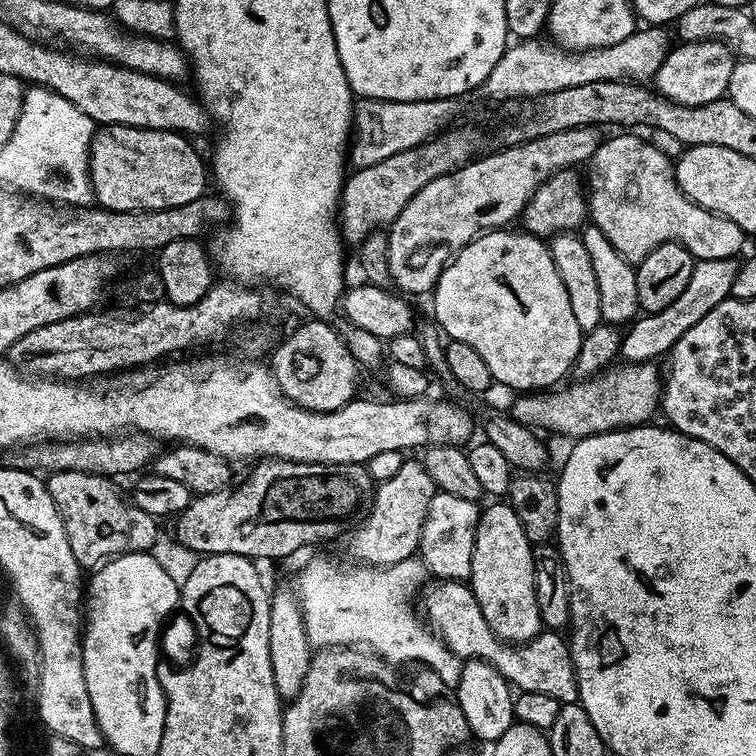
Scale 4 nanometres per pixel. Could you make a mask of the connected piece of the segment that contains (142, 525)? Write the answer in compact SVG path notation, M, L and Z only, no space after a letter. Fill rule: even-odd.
M66 470L51 473L46 483L50 498L54 498L54 506L64 520L70 550L81 569L95 570L119 556L155 549L157 517L138 510L125 493L124 496L120 493L115 479L93 472Z

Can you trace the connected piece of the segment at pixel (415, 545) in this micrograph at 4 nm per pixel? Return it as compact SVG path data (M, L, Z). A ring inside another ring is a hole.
M405 459L394 478L378 484L371 510L351 533L348 552L356 559L353 561L364 566L387 566L413 559L420 546L426 512L430 510L437 491L436 483L424 469L423 463L417 459Z

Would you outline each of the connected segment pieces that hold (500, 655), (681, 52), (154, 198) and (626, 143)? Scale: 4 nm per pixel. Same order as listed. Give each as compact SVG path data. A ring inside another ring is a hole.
M441 580L427 589L428 597L424 608L428 611L427 623L440 640L461 661L484 660L502 678L508 681L513 689L520 692L537 692L550 694L550 698L560 701L561 705L575 704L578 700L576 685L576 667L572 665L572 649L569 641L564 640L559 631L544 630L527 644L513 646L498 639L490 630L471 587L458 580Z
M689 40L686 43L673 47L668 56L662 62L662 66L654 77L655 91L667 100L678 102L682 106L702 106L706 102L725 99L728 87L730 86L730 74L738 63L737 57L731 48L721 40Z
M106 124L97 127L92 145L88 151L88 169L90 170L90 178L92 179L92 194L95 203L101 208L109 208L112 212L149 212L150 210L166 210L174 206L186 206L186 202L194 202L194 198L205 195L204 176L206 180L206 164L200 161L198 153L192 149L193 141L189 137L179 132L163 132L162 130L154 130L153 128L131 128L130 126L122 126L121 124Z
M612 136L608 140L607 137L607 139L600 143L598 150L594 153L591 160L588 161L586 171L588 171L588 180L586 176L586 199L588 201L588 214L591 223L596 224L598 230L602 230L602 234L606 234L606 238L610 238L614 250L618 250L618 254L622 254L622 258L626 258L633 266L642 263L646 258L646 254L650 254L650 250L654 250L658 246L662 246L671 240L686 245L690 250L690 254L696 257L697 260L730 259L741 255L740 251L744 248L746 233L744 233L734 222L730 222L730 218L722 218L718 214L714 214L710 210L698 206L690 198L686 198L686 194L682 194L682 190L676 181L676 169L673 161L666 154L662 154L662 150L655 148L655 146L653 146L647 139L639 140L636 136Z

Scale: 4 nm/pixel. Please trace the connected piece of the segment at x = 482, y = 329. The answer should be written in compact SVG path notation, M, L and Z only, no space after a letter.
M493 230L486 232L467 244L444 267L444 273L438 278L430 299L432 299L432 308L436 311L436 317L434 317L435 323L448 340L466 342L466 346L474 346L474 350L478 350L478 354L482 354L482 359L485 360L486 366L490 366L490 374L497 385L505 384L508 388L520 388L516 390L528 394L533 390L551 389L553 386L561 383L559 380L564 375L567 377L571 373L572 363L578 358L582 333L578 322L574 319L574 313L570 306L570 298L566 294L566 286L562 286L562 278L558 275L558 266L554 266L551 247L541 237L533 236L530 232L523 230L517 230L517 232L508 231L512 230Z

